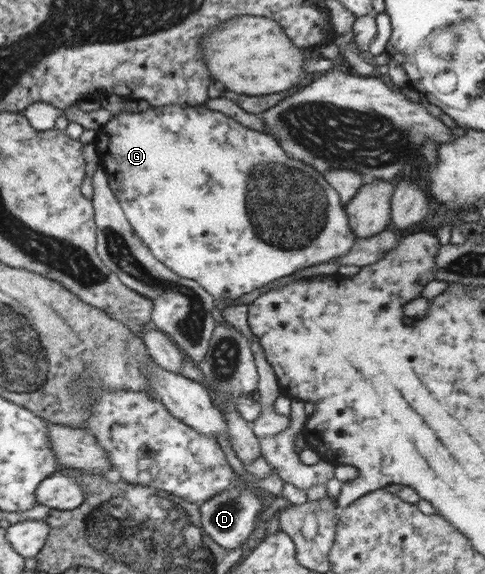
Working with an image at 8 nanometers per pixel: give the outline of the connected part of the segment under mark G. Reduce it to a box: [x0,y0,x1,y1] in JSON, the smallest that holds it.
[94,104,354,300]

